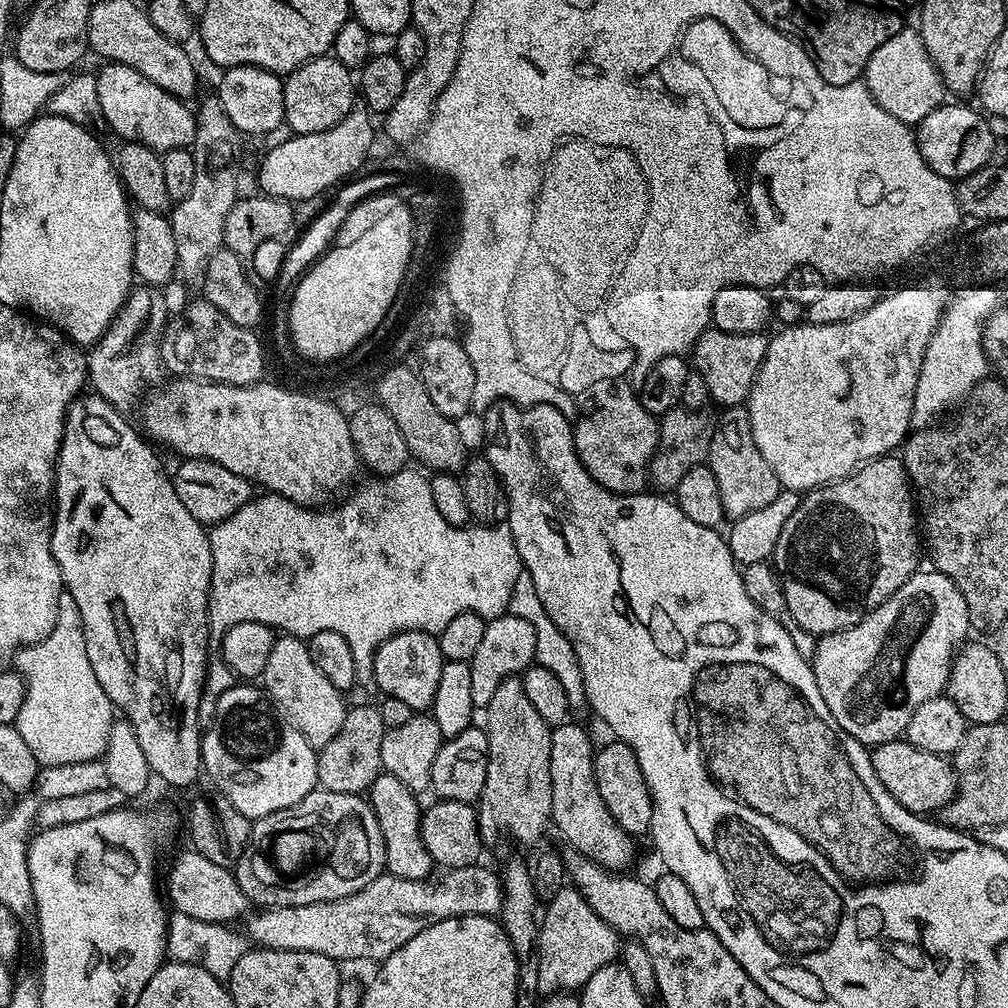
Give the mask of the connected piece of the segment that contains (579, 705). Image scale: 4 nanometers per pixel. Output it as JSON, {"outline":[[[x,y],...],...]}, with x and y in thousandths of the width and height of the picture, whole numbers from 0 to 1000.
{"outline":[[[516,566],[514,577],[510,577],[510,589],[504,598],[504,607],[514,613],[522,613],[522,617],[526,617],[530,621],[531,658],[546,665],[546,669],[550,669],[550,673],[554,673],[558,685],[562,685],[564,707],[572,715],[582,715],[585,703],[577,677],[577,665],[573,661],[573,653],[569,649],[569,641],[565,641],[562,629],[558,629],[558,625],[554,625],[554,621],[550,621],[546,609],[542,609],[542,605],[538,601],[538,593],[534,593],[534,585],[530,585],[530,573],[526,573],[526,569],[522,566]]]}

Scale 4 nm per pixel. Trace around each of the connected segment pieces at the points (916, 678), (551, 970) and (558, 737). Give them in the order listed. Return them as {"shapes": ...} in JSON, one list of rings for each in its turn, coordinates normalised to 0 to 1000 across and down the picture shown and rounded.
{"shapes":[[[[909,566],[891,585],[887,585],[887,589],[883,589],[883,593],[879,593],[879,597],[875,597],[875,601],[862,607],[847,621],[824,627],[810,636],[804,658],[812,685],[815,685],[815,693],[819,700],[823,700],[823,708],[831,712],[831,720],[858,740],[878,738],[897,730],[903,712],[907,712],[907,704],[939,684],[944,657],[950,644],[961,634],[960,605],[954,585],[950,585],[938,569],[917,566]]],[[[559,879],[543,894],[535,910],[534,982],[536,986],[563,986],[579,979],[579,975],[597,958],[608,955],[616,947],[617,933],[609,922],[589,905],[578,887],[568,879]]],[[[561,716],[548,722],[546,732],[546,780],[548,781],[548,812],[550,821],[560,828],[564,842],[570,842],[584,853],[604,863],[619,863],[627,853],[631,841],[628,830],[623,828],[601,804],[597,788],[593,788],[589,768],[589,741],[580,719]]]]}

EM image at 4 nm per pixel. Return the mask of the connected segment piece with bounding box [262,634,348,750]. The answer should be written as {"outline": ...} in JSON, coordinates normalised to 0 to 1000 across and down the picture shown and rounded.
{"outline":[[[279,630],[272,637],[272,645],[268,645],[268,653],[264,657],[264,665],[260,672],[260,683],[273,705],[285,717],[291,718],[308,736],[312,743],[318,743],[339,724],[339,716],[343,712],[345,702],[341,693],[342,688],[336,687],[325,674],[312,661],[312,653],[308,653],[305,638],[297,631]]]}

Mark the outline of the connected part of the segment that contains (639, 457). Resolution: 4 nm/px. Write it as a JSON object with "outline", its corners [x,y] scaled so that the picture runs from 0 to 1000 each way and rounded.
{"outline":[[[595,375],[579,389],[579,401],[587,405],[569,421],[571,431],[571,449],[577,462],[601,486],[615,488],[618,492],[628,492],[630,488],[640,487],[645,476],[647,451],[651,449],[651,439],[655,434],[655,423],[652,414],[637,403],[632,386],[622,381],[624,378]]]}

